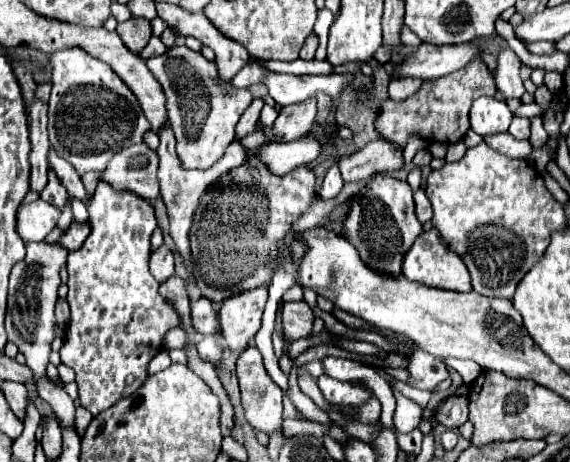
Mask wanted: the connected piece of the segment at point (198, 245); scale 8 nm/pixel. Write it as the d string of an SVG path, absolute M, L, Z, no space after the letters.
M246 149L248 161L216 181L212 191L206 191L200 199L200 205L194 213L194 223L190 229L190 257L192 257L192 275L194 283L202 291L206 299L212 303L220 303L222 299L254 289L254 287L268 287L272 281L270 267L270 249L280 239L284 239L294 223L288 219L298 219L308 213L310 203L316 195L316 175L310 165L298 165L286 175L274 175L266 165L260 161L260 149Z

